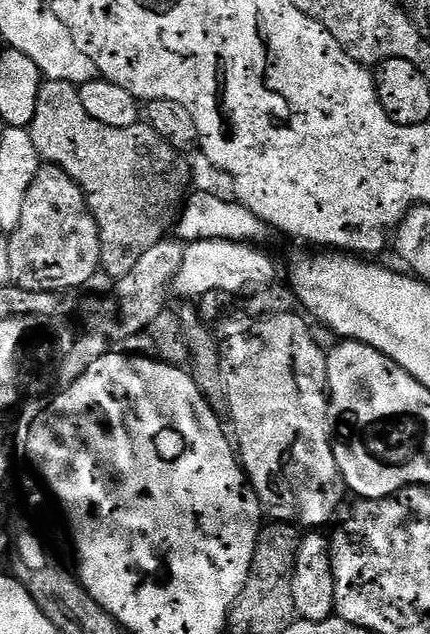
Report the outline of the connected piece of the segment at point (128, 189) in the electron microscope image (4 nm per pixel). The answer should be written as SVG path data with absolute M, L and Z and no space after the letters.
M43 82L39 93L38 104L36 105L35 117L31 121L28 128L31 135L32 144L38 151L38 156L49 166L59 167L64 173L68 173L68 177L72 177L72 181L76 181L76 185L86 194L86 200L90 206L92 217L96 217L96 225L100 229L100 253L102 254L101 270L107 271L111 275L111 280L117 281L131 272L136 266L136 261L147 253L158 242L165 240L171 234L172 228L177 224L179 214L188 198L190 187L190 167L182 160L183 152L179 148L168 145L168 141L164 141L164 137L160 137L160 133L156 133L156 129L152 129L150 124L145 121L139 121L134 127L125 127L124 129L116 129L115 127L105 127L100 125L94 119L83 118L82 124L78 127L74 139L70 136L70 99L72 103L72 87L68 83L60 82Z

